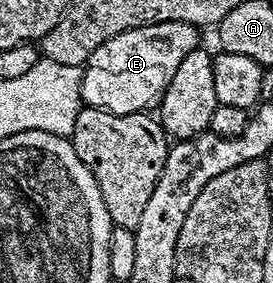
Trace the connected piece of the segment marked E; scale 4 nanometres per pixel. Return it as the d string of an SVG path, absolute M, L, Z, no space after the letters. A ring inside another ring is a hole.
M158 22L121 32L88 56L82 67L81 96L87 106L114 114L142 114L150 111L163 96L164 88L173 80L173 72L189 56L200 49L200 27L188 22Z

